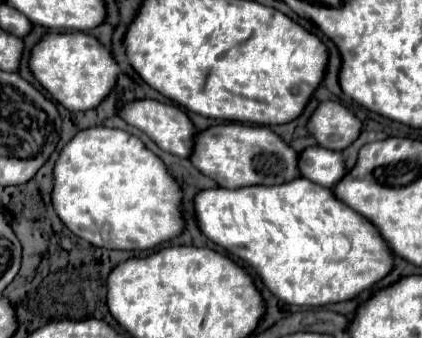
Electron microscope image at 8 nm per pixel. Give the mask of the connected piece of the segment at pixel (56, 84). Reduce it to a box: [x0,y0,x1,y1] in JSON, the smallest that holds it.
[29,31,119,111]

